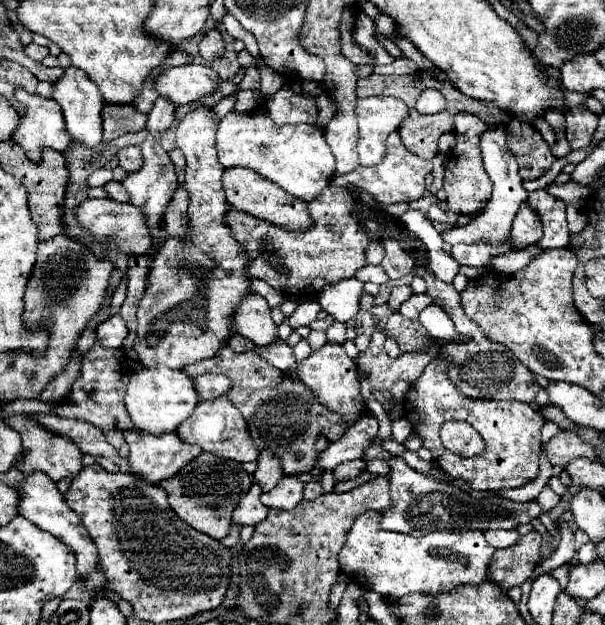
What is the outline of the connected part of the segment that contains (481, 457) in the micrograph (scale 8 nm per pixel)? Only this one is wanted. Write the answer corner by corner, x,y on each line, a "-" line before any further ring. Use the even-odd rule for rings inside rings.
435,358
423,372
423,376
411,384
403,412
411,422
413,432
421,436
423,446
431,450
437,466
455,480
467,482
473,490
501,490
501,488
519,488
529,484
539,474
539,454
541,454
541,428
545,418
541,410
525,402
513,400
469,400
463,394
457,394
453,382
445,378
449,360
-
449,420
463,420
471,424
481,438
485,440
485,450
475,458
461,458
441,444
439,428

